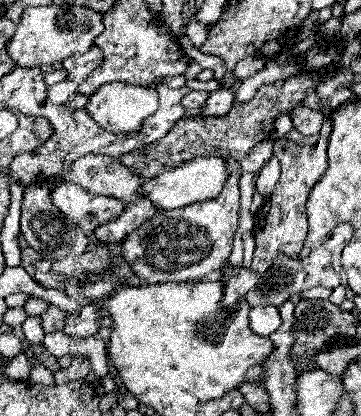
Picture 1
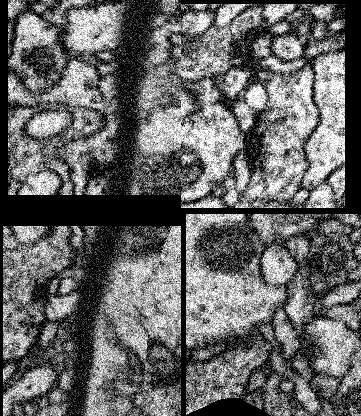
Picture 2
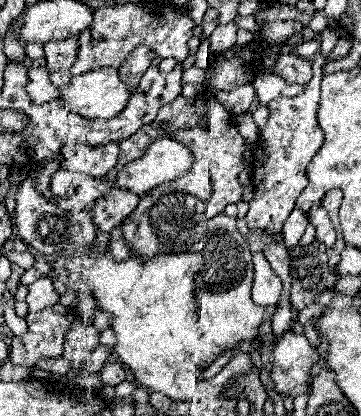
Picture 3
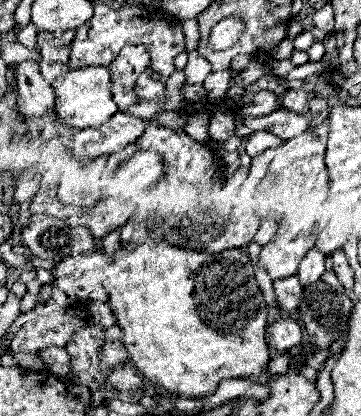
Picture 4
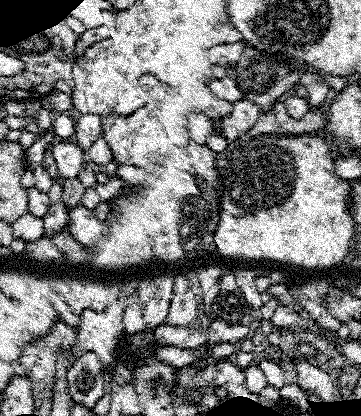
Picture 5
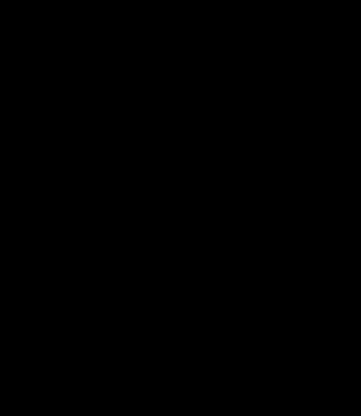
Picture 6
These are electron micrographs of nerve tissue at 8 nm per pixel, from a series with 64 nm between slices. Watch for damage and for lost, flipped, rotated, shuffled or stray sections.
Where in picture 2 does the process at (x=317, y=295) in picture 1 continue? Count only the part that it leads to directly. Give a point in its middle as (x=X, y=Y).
(x=328, y=227)

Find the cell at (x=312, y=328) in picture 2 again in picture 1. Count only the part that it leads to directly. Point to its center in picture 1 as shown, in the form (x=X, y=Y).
(x=318, y=392)

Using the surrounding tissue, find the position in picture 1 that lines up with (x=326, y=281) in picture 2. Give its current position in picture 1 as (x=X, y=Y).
(x=310, y=334)

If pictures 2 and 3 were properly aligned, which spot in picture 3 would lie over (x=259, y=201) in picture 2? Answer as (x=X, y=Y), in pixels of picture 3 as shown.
(x=261, y=221)

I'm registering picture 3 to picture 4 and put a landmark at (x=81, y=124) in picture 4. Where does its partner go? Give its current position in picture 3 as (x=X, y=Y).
(x=87, y=117)

